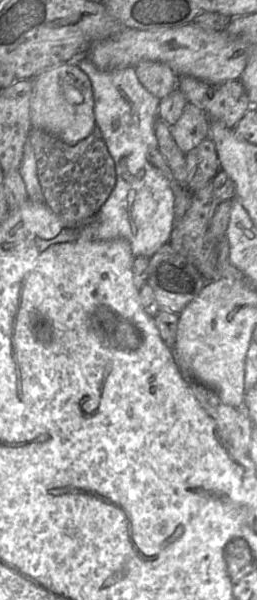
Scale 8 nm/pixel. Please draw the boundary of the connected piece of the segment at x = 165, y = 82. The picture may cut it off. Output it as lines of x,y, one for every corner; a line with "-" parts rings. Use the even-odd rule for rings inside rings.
142,61
135,70
140,83
160,100
178,88
179,77
164,63

